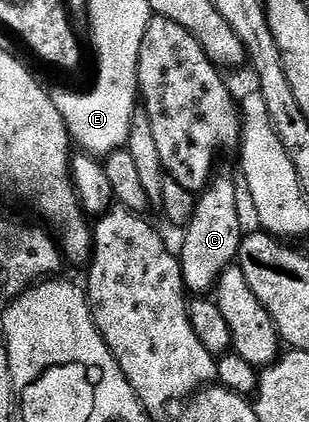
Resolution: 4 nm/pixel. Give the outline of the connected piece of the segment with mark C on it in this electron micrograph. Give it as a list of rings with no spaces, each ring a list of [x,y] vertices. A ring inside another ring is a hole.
[[[227,174],[217,175],[196,199],[191,221],[184,229],[184,238],[179,249],[181,275],[186,289],[196,295],[204,295],[216,285],[226,267],[236,261],[244,231],[241,232],[237,186]]]

